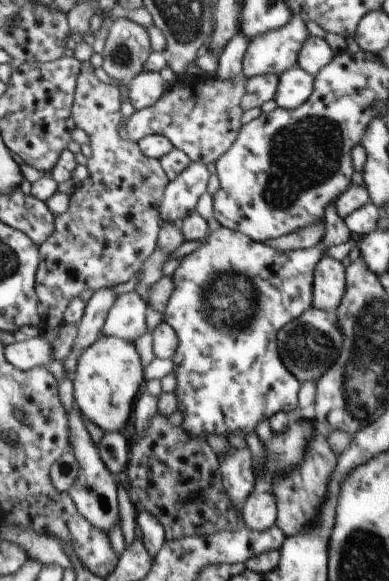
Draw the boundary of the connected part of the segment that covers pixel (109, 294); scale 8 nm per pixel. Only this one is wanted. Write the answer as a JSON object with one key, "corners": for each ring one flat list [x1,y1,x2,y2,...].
{"corners":[[100,289,94,291,85,304,85,313,78,324,78,334,72,352,64,360,69,377,75,372,79,354,84,348,94,344,102,334,102,327,107,319,109,308,112,308,118,297,113,289]]}

